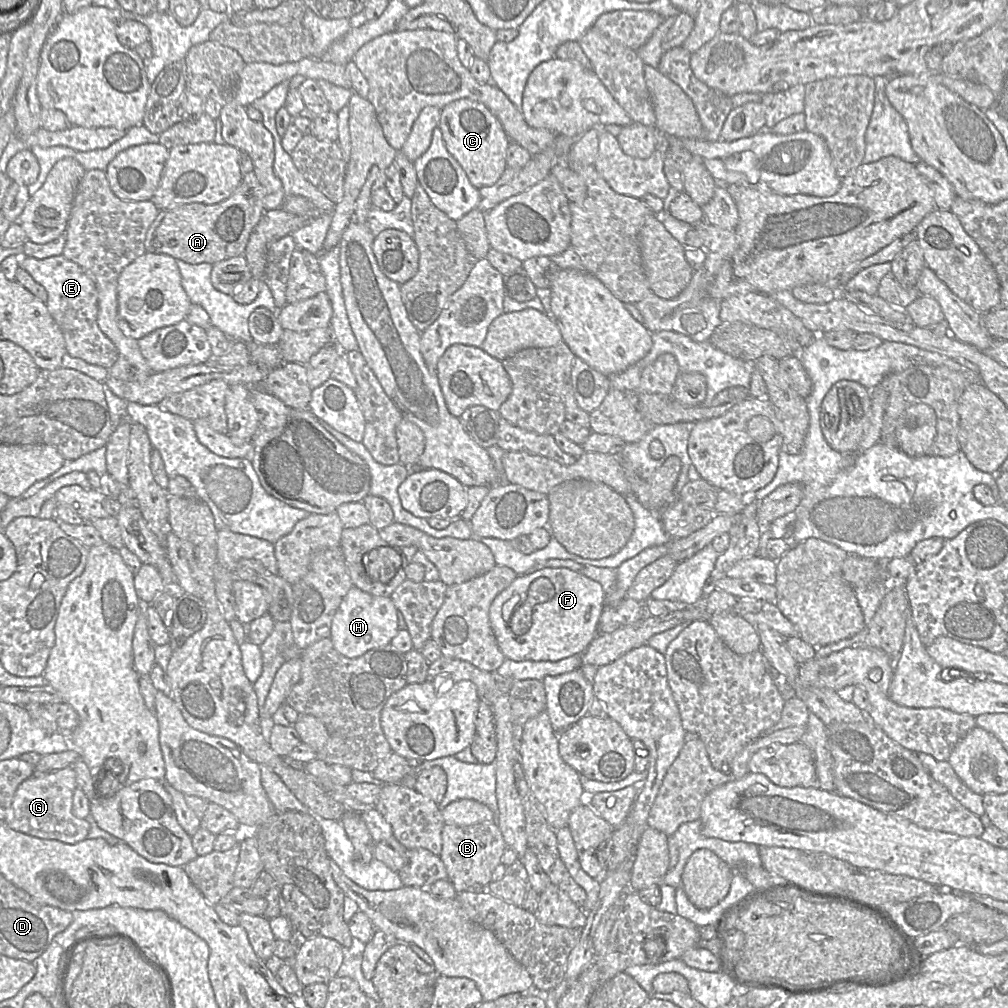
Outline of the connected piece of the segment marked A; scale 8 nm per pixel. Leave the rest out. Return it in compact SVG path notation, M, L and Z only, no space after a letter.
M251 171L242 177L227 199L217 204L193 202L159 210L147 230L145 251L169 255L190 264L214 264L244 255L249 236L264 212L264 188Z

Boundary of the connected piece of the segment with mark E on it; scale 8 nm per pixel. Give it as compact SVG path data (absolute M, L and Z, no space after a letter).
M62 255L45 259L22 257L19 267L26 270L46 290L45 304L63 334L66 353L89 364L111 368L117 360L118 351L98 326L98 296L95 282L91 276L78 264Z

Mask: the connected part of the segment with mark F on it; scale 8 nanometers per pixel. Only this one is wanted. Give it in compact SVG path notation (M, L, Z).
M543 568L517 576L492 601L489 620L497 644L506 659L513 661L559 661L581 654L597 635L597 626L606 594L602 586L567 568Z

